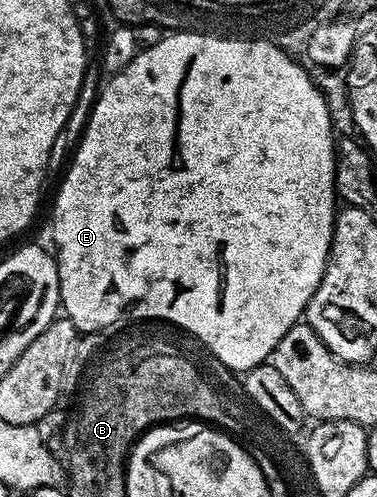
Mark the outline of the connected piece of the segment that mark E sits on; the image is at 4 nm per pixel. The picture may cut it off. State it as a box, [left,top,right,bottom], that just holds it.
[52,31,337,374]

